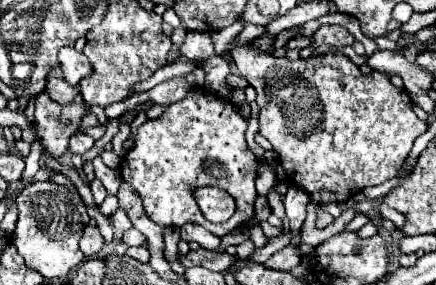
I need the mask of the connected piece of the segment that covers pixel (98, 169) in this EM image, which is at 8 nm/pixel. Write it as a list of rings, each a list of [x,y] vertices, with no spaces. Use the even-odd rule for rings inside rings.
[[[99,156],[93,160],[93,166],[95,166],[95,176],[101,180],[101,184],[105,186],[105,190],[107,190],[109,194],[117,196],[117,190],[119,190],[119,184],[121,184],[119,174],[117,174],[115,170],[107,168],[107,166],[101,162]]]

